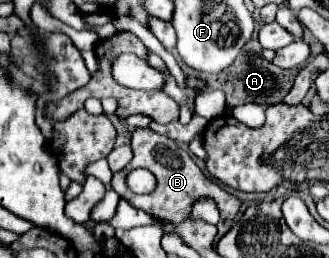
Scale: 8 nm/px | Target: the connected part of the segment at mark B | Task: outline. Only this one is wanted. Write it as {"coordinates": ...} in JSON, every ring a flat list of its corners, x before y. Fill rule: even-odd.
{"coordinates":[[141,128,141,130,135,130,135,134,131,138,131,150,133,150,133,160,123,170,119,170,119,172,113,174,111,188,121,198,125,198,127,202,131,202,135,208,151,214,155,220,161,220,161,222,181,222,183,218,189,216,193,202,197,198,201,198,201,196,207,196,207,198,213,198,217,202,223,220,235,218,241,202,233,194,227,194,223,188,219,188,213,180,209,180,199,170,199,166,193,162,193,158,183,148,179,148,171,138,159,136,153,130,149,130,149,128],[133,168,147,168,147,170,151,170,155,174,155,178,157,178,155,192,151,192,151,194,133,194,127,188,125,176]]}

